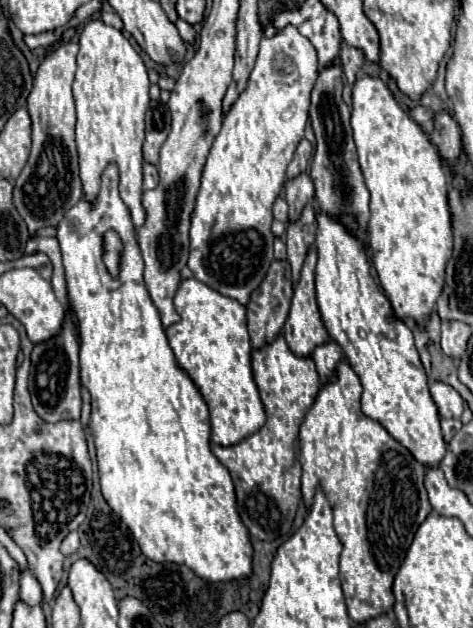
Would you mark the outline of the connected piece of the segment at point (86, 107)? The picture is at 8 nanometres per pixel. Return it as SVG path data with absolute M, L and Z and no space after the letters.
M88 19L78 35L78 71L74 79L76 99L76 145L80 155L80 179L84 197L94 199L104 167L114 161L120 169L120 197L132 213L136 227L144 223L142 209L142 141L144 113L150 103L150 81L142 57L122 35L102 19Z

